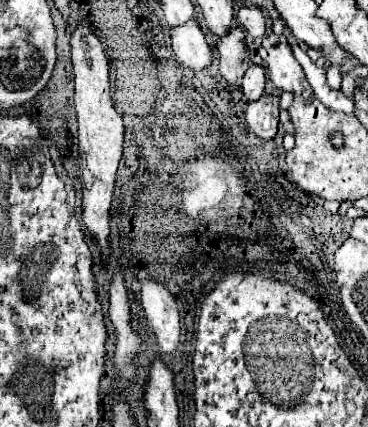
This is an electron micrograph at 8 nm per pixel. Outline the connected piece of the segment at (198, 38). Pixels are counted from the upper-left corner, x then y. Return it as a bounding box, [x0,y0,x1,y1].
[172,22,212,70]

